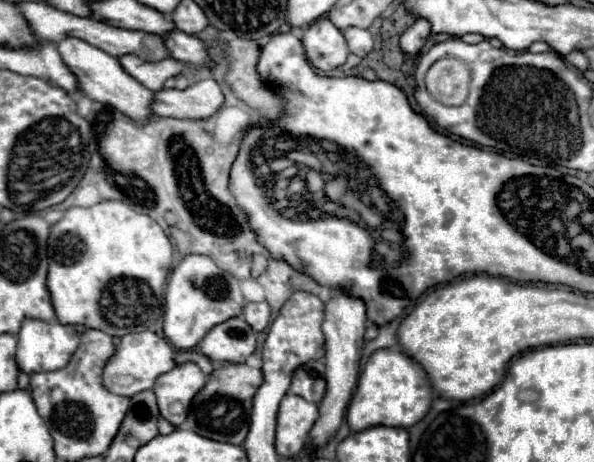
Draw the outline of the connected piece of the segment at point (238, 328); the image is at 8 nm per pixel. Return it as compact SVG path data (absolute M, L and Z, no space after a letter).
M233 317L215 325L199 343L201 351L217 363L245 363L255 351L255 333L243 317Z

